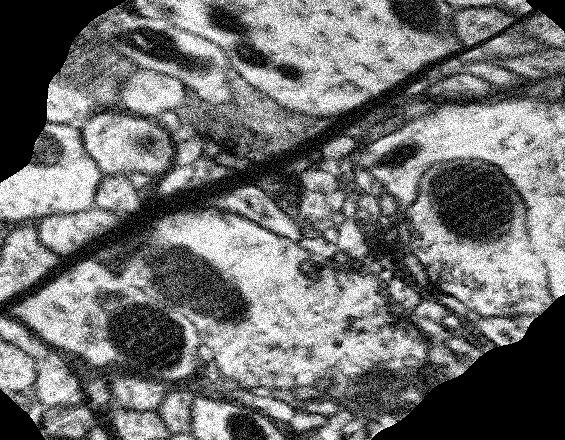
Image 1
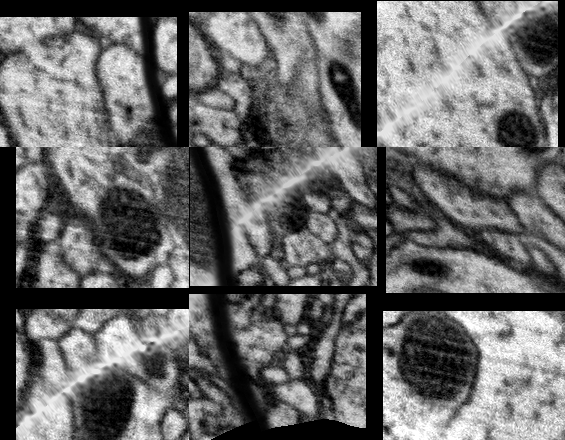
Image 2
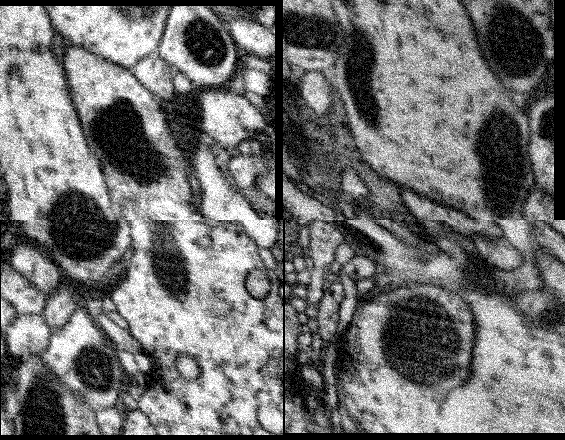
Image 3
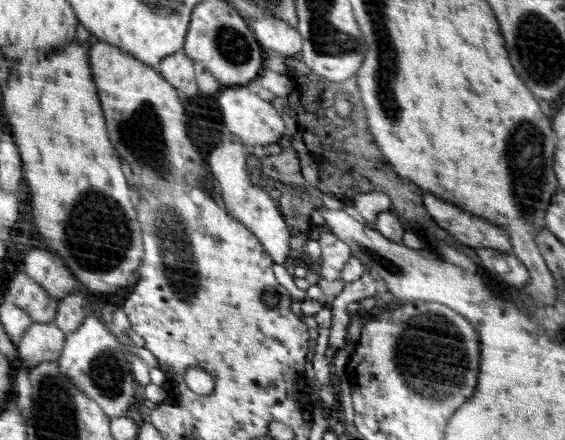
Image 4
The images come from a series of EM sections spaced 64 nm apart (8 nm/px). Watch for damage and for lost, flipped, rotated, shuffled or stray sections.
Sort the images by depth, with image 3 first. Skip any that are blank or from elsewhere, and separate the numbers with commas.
3, 4, 1, 2

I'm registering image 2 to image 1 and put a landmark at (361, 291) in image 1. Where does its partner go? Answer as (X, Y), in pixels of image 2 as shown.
(263, 339)

